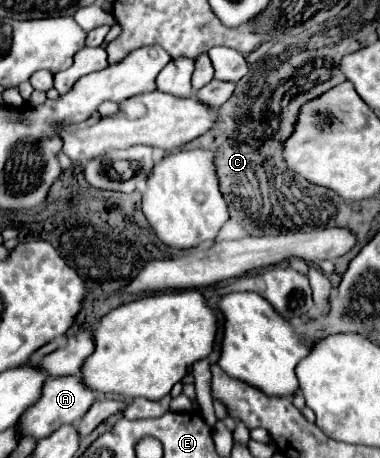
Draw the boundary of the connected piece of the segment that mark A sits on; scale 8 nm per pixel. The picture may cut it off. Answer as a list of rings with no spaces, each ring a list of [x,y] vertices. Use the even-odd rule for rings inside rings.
[[[62,376],[62,378],[48,378],[44,382],[42,388],[42,396],[40,400],[36,400],[30,408],[24,410],[24,414],[18,420],[18,428],[22,436],[32,436],[36,440],[46,438],[48,434],[52,434],[54,430],[58,430],[64,424],[76,424],[84,412],[88,412],[88,408],[92,406],[92,402],[96,400],[94,392],[86,386],[80,384],[80,376]]]

